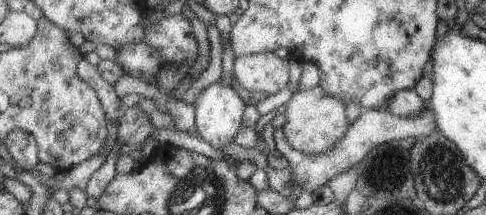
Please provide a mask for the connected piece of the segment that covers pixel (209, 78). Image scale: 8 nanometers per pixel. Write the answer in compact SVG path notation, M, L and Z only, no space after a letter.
M209 25L206 28L209 44L209 61L208 66L200 72L200 74L192 81L189 88L183 93L179 99L184 102L193 104L200 90L207 87L209 84L219 80L221 76L221 36L218 33L215 25Z

